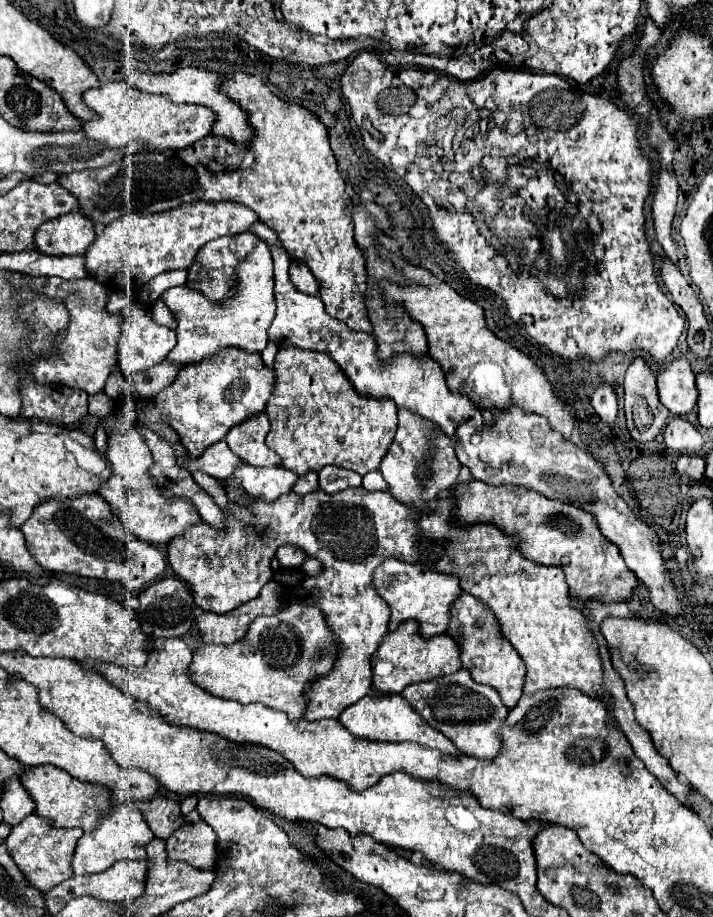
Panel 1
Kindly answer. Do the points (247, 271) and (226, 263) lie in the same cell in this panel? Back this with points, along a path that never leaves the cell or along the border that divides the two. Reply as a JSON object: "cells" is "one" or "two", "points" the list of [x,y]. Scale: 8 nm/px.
{"cells":"two","points":[[218,303],[224,303],[235,296],[238,287],[236,268],[246,259],[246,256],[250,255],[250,252],[254,251],[258,242],[261,241]]}

